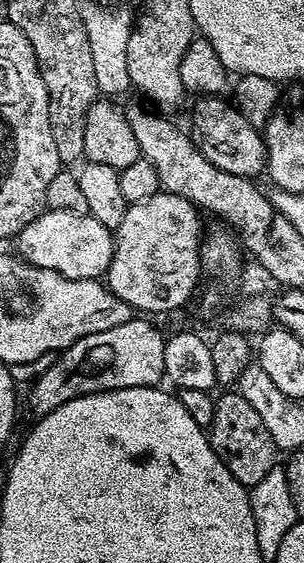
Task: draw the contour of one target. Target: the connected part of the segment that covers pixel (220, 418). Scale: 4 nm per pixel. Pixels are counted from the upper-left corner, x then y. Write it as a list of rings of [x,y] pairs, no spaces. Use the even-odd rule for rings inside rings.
[[[236,391],[223,393],[226,394],[222,398],[219,396],[214,402],[215,415],[208,428],[210,446],[212,451],[216,451],[220,463],[224,463],[228,471],[232,471],[240,484],[253,487],[260,483],[260,479],[264,479],[264,475],[268,475],[268,471],[276,468],[276,450],[272,435],[268,435],[268,427],[264,427],[260,415],[256,415],[256,410],[249,405],[248,399],[244,399]]]

